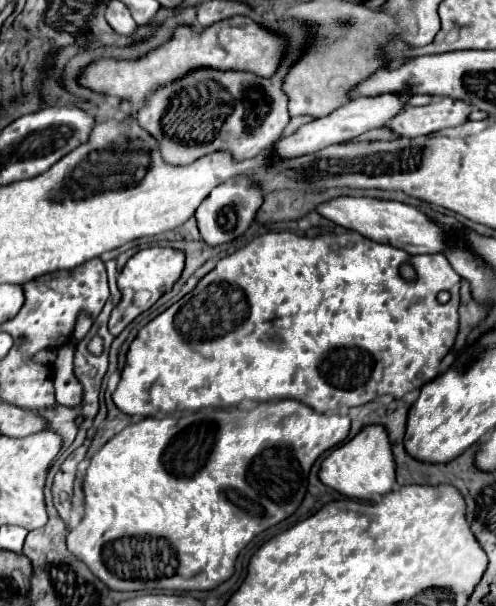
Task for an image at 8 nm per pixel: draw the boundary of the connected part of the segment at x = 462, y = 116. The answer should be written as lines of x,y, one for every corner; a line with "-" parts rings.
441,97
423,107
407,107
397,117
393,117
387,125
399,135
419,137
419,135
441,131
445,127
463,125
469,121
471,111
473,111
473,105
465,101

